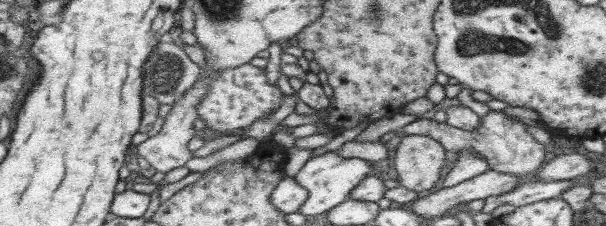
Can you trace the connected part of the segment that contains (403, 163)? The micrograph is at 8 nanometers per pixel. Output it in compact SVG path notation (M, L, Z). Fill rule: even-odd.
M406 135L392 154L397 182L413 192L434 187L440 179L445 149L437 140L422 135Z

